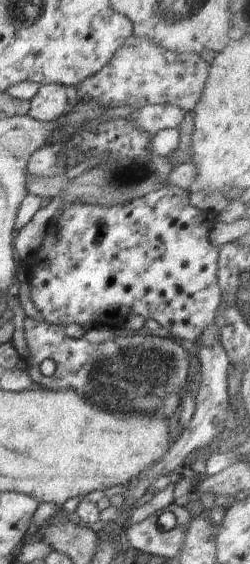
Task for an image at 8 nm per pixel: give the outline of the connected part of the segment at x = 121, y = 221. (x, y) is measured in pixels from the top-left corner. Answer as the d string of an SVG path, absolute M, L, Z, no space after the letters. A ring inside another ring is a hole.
M167 185L159 191L148 193L145 197L134 199L126 204L104 206L65 202L62 206L60 205L58 217L46 226L46 234L41 245L20 262L20 265L25 265L29 270L30 298L35 309L40 312L41 318L45 322L55 325L77 324L90 330L93 326L119 325L119 321L123 321L123 317L133 313L133 315L143 315L145 319L157 321L161 325L160 327L165 327L175 339L198 342L198 337L205 331L205 328L213 325L217 310L221 305L222 291L218 284L218 251L220 248L209 241L209 229L213 227L213 223L207 219L206 211L191 206L189 195L190 191L174 185Z

